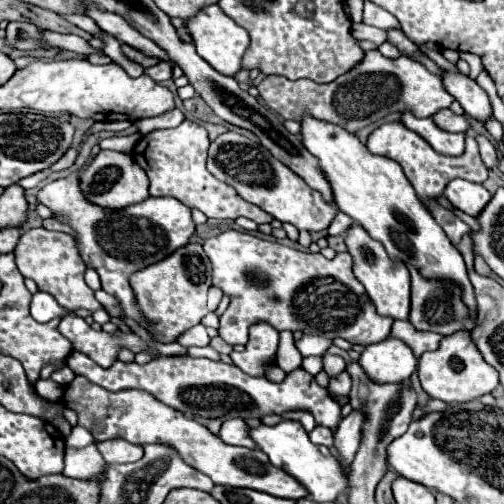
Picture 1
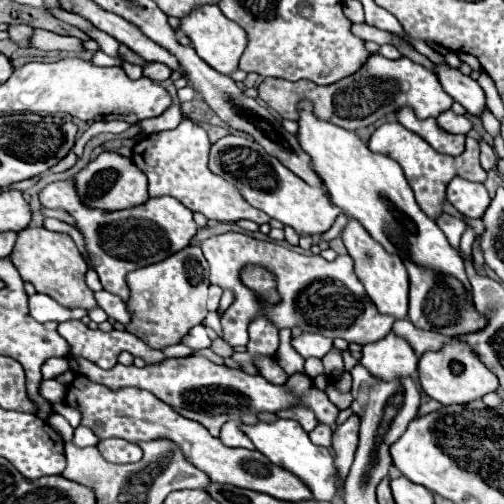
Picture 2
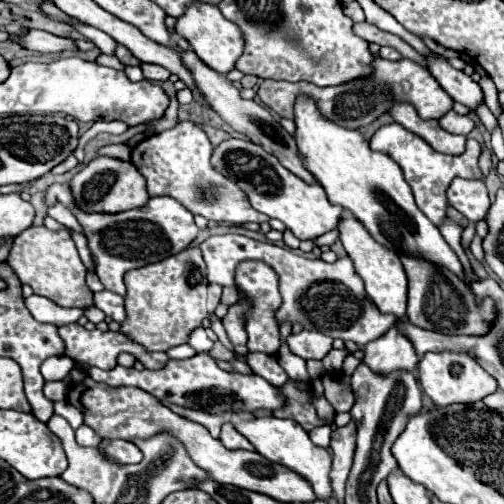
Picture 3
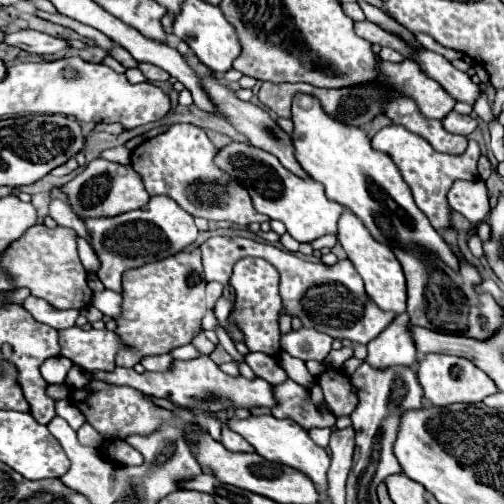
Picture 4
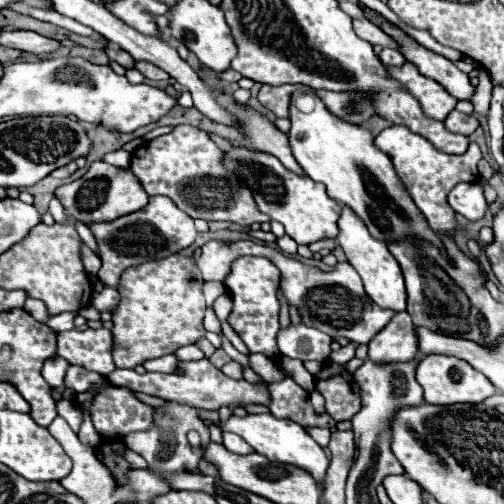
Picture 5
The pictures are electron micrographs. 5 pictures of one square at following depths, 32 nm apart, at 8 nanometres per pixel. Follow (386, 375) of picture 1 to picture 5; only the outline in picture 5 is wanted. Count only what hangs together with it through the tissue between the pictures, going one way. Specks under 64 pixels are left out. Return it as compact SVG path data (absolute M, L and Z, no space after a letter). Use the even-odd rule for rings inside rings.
M408 312L396 314L390 324L368 344L368 360L376 364L396 364L416 358L418 340Z

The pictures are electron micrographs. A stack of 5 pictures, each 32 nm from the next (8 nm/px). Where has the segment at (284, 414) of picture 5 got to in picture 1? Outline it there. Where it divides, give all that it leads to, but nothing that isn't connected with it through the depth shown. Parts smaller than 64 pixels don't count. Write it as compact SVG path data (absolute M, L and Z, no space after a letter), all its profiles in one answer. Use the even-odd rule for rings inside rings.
M296 410L296 412L288 412L288 414L286 414L286 418L288 418L288 420L298 420L298 422L304 426L304 430L306 430L306 432L312 432L312 428L316 426L316 422L314 422L314 418L310 416L310 412Z

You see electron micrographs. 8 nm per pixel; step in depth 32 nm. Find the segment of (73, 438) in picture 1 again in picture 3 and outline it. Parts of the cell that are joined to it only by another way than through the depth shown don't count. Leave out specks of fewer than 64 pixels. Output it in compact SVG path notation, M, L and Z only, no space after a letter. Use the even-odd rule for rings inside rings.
M84 424L76 430L76 442L78 442L80 446L98 446L100 440L102 440L102 438L100 438L92 428L88 428L88 426L84 426Z

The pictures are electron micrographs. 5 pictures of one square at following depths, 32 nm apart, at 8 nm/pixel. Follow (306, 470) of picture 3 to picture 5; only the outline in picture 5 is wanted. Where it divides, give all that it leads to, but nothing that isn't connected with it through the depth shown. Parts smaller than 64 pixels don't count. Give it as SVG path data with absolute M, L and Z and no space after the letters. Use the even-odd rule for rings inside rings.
M248 414L244 418L238 418L238 416L230 416L226 422L220 424L222 430L228 430L228 432L234 432L238 436L242 436L258 454L266 456L268 460L278 460L282 464L292 464L292 466L298 466L302 470L306 470L310 476L314 476L314 480L318 484L324 484L324 476L326 476L326 470L328 470L328 464L330 460L326 458L326 452L324 448L320 448L310 436L308 432L292 422L292 420L280 420L280 418L274 418L272 414Z

